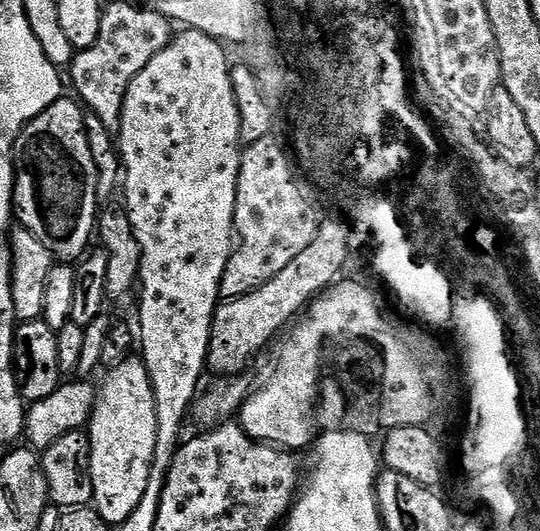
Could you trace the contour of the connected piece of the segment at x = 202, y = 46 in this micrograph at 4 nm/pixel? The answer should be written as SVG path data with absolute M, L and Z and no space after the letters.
M185 28L180 32L173 36L165 49L154 55L154 59L150 59L150 63L146 63L146 67L142 67L138 79L130 83L130 91L126 91L122 107L118 134L122 193L124 189L122 201L130 215L138 247L142 247L138 282L138 349L141 349L139 352L154 387L158 415L154 463L150 471L150 483L146 483L146 495L142 495L142 503L139 505L140 513L152 513L154 503L160 503L162 499L172 460L182 441L180 428L184 425L184 415L187 411L189 414L197 400L196 388L209 364L212 316L216 314L216 307L222 300L222 275L234 248L234 207L242 152L240 116L232 86L232 65L224 54L225 46L196 29Z

